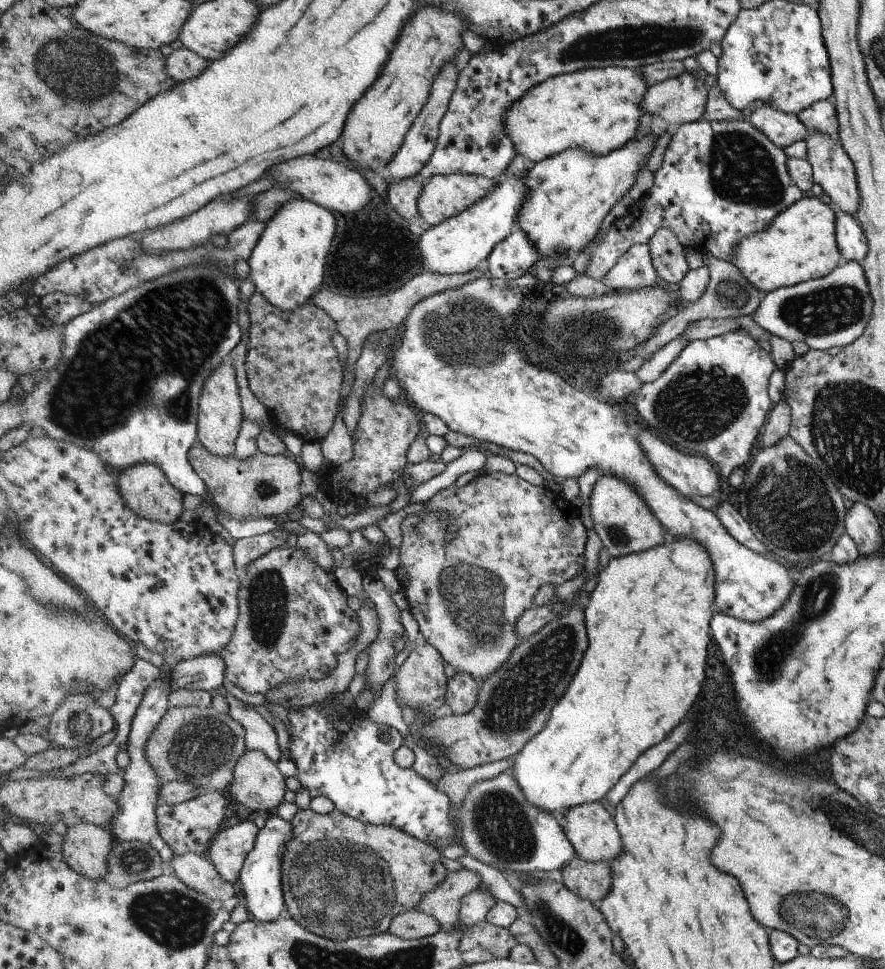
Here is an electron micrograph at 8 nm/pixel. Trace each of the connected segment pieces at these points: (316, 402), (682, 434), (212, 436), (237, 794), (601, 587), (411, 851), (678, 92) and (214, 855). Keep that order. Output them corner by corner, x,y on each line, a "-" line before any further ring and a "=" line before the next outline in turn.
258,291
249,298
247,309
251,320
245,364
249,388
264,404
273,420
306,441
322,440
336,424
332,418
338,414
340,384
342,384
343,368
340,366
336,348
330,344
330,336
336,330
336,323
325,310
312,302
283,314
280,308
267,302
267,298
=
730,331
688,343
658,379
643,384
631,399
639,416
647,422
645,425
654,430
657,436
666,442
673,442
674,446
686,453
706,454
718,466
719,473
729,478
734,469
750,458
752,446
760,434
760,428
764,426
772,406
768,398
768,380
774,368
776,366
770,354
752,336
=
229,360
216,368
213,375
205,382
205,389
201,396
199,440
217,455
230,456
236,452
236,442
243,420
242,405
236,383
236,369
=
254,749
246,750
233,771
233,781
227,794
238,804
262,814
274,810
282,802
284,792
287,792
287,784
284,782
282,774
280,774
280,770
276,768
273,759
268,758
265,752
=
690,537
668,538
662,544
653,546
646,552
628,554
622,558
616,556
599,573
597,584
591,597
585,605
586,630
590,630
590,650
586,652
586,662
582,662
582,670
578,670
578,678
574,678
574,686
570,686
570,694
558,702
558,710
554,710
554,722
526,746
526,750
514,756
515,765
510,772
517,778
523,793
527,799
542,810
550,811
559,819
568,810
580,802
588,803
600,801
605,798
607,792
620,780
620,777
634,764
634,760
644,754
652,744
660,744
668,732
676,728
680,721
687,716
686,712
696,702
702,682
706,678
706,654
710,644
710,618
712,618
712,604
714,604
714,568
712,560
706,552
706,547
=
310,807
306,810
298,809
291,822
294,826
293,840
287,843
287,850
285,851
285,858
283,859
282,866
285,914
295,918
309,931
324,938
342,941
349,938
369,937
375,934
388,932
393,916
396,916
399,912
414,909
426,893
436,889
437,886
445,880
445,876
448,873
440,859
442,854
440,855
432,845
425,843
421,839
414,838
413,835
406,834
405,831
395,826
363,823
356,818
352,818
350,815
344,814
340,809
336,808
323,815
312,810
=
684,71
677,77
649,85
642,99
641,108
643,114
648,113
652,117
660,116
671,128
675,128
679,125
702,120
706,101
708,101
708,91
704,82
696,75
=
240,821
218,834
208,856
226,880
233,884
238,882
246,857
256,844
258,833
254,821

